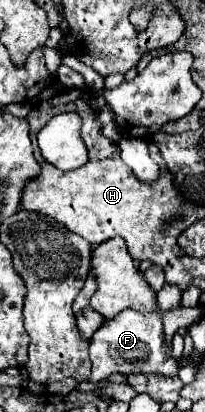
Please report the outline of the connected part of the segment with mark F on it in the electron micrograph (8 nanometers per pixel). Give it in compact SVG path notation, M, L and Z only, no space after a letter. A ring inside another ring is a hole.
M126 309L114 319L104 321L104 325L90 339L90 361L92 377L88 381L100 383L114 373L158 373L166 377L178 375L178 363L172 357L172 347L166 345L162 331L162 315L156 313L138 313Z

